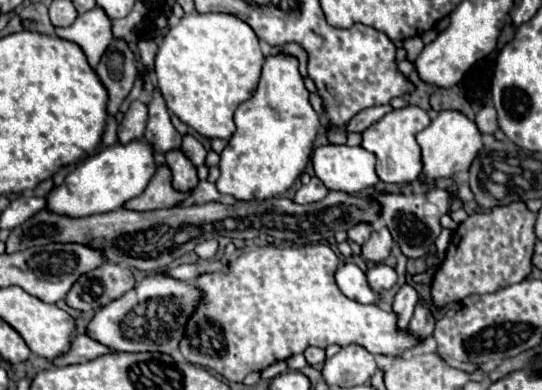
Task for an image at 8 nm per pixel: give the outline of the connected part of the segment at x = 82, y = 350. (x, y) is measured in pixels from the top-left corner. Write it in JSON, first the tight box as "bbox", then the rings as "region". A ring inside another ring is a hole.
{"bbox":[52,328,108,366],"region":[[[84,328],[74,336],[72,344],[70,344],[70,350],[64,352],[64,356],[58,356],[56,360],[52,360],[54,366],[68,366],[68,364],[76,364],[76,362],[86,362],[86,360],[92,360],[94,356],[100,356],[108,352],[108,348],[102,348],[100,344],[92,342],[86,334],[84,334]]]}

